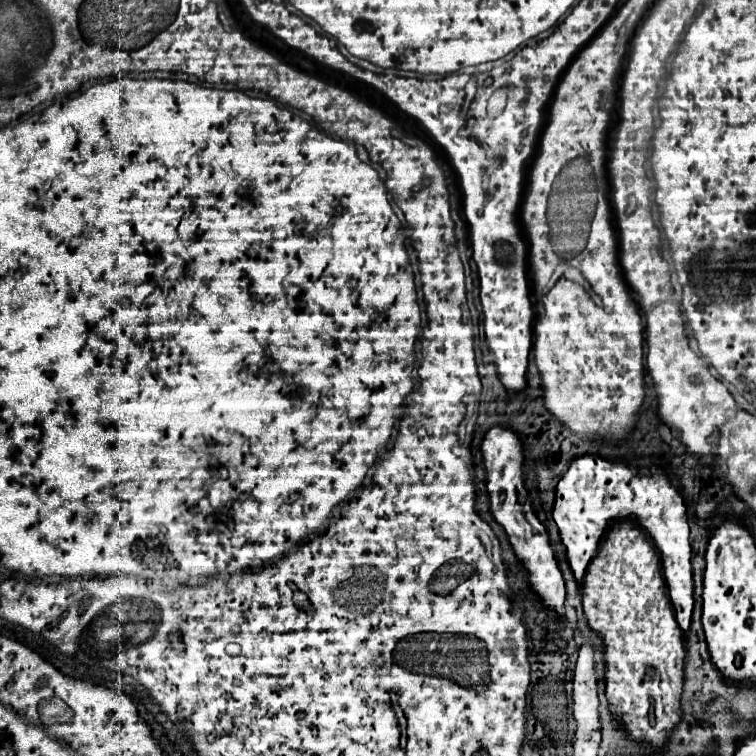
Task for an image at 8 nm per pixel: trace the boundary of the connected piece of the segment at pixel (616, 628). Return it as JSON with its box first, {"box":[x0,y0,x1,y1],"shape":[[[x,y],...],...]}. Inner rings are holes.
{"box":[583,521,685,751],"shape":[[[633,521],[613,525],[599,547],[599,553],[591,561],[583,585],[583,611],[589,627],[599,633],[605,645],[605,693],[613,719],[623,731],[627,731],[629,739],[647,743],[651,749],[661,751],[683,715],[681,693],[685,645],[683,633],[679,633],[679,625],[673,615],[673,607],[667,599],[667,587],[663,583],[657,551]]]}

